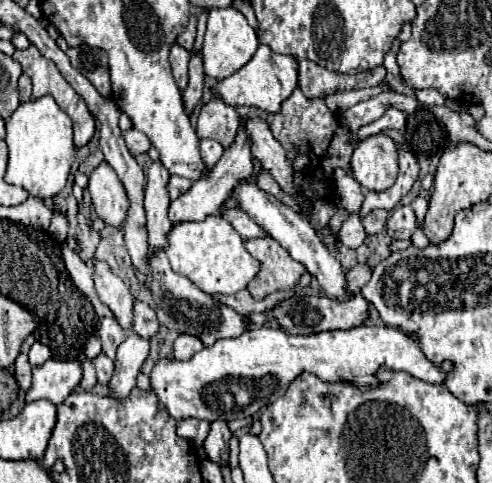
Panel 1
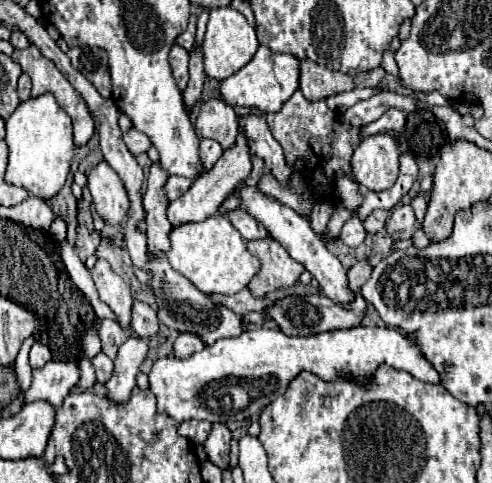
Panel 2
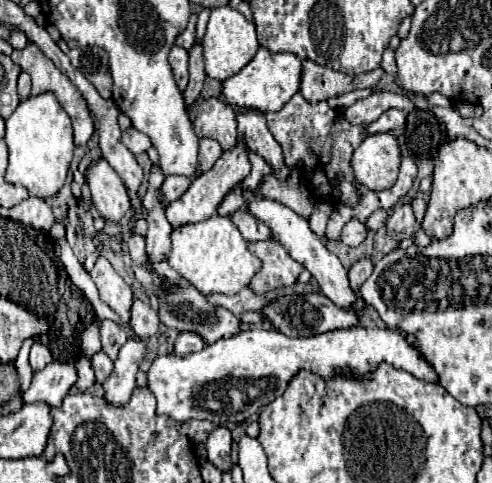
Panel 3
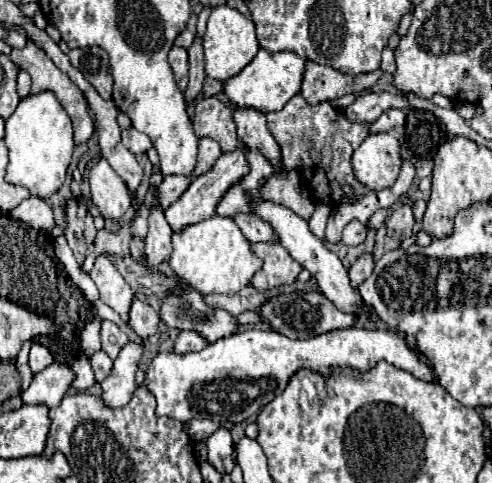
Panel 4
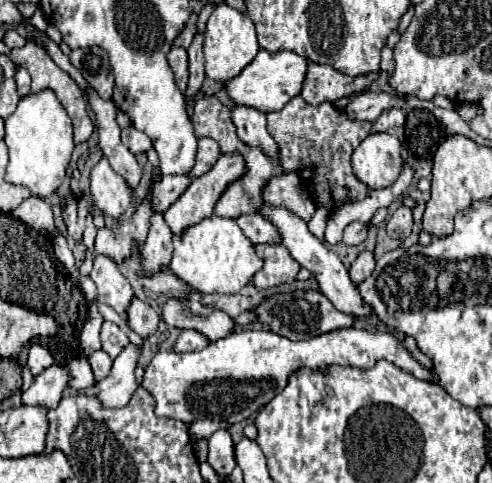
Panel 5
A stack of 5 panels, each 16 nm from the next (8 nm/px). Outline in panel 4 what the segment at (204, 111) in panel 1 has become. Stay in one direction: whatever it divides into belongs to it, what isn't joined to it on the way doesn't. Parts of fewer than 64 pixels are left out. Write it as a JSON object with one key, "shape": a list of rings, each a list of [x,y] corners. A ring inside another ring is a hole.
{"shape":[[[214,96],[196,100],[194,130],[198,138],[214,138],[224,152],[240,146],[232,114],[226,114],[226,104]]]}

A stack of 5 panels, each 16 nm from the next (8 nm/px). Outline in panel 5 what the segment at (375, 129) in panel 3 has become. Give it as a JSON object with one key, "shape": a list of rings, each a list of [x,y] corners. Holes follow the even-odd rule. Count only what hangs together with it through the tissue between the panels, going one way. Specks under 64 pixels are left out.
{"shape":[[[390,108],[388,112],[382,112],[382,116],[372,124],[372,132],[388,132],[390,128],[402,128],[404,122],[404,112],[400,108]]]}

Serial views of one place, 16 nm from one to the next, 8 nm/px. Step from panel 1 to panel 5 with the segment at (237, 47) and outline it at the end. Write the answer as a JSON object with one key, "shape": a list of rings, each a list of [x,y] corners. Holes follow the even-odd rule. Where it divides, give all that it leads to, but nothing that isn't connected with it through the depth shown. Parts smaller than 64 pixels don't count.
{"shape":[[[228,4],[216,6],[214,12],[208,18],[208,28],[206,28],[206,34],[204,34],[206,76],[224,84],[230,78],[238,76],[254,60],[258,50],[260,50],[260,46],[258,46],[254,22],[246,14],[230,8]]]}

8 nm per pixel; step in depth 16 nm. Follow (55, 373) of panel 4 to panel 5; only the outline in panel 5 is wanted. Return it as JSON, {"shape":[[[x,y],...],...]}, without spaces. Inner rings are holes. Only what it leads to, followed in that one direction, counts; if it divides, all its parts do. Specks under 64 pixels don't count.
{"shape":[[[52,364],[34,378],[34,382],[26,392],[22,392],[22,404],[56,408],[70,380],[72,380],[72,374],[68,372],[66,366]]]}

